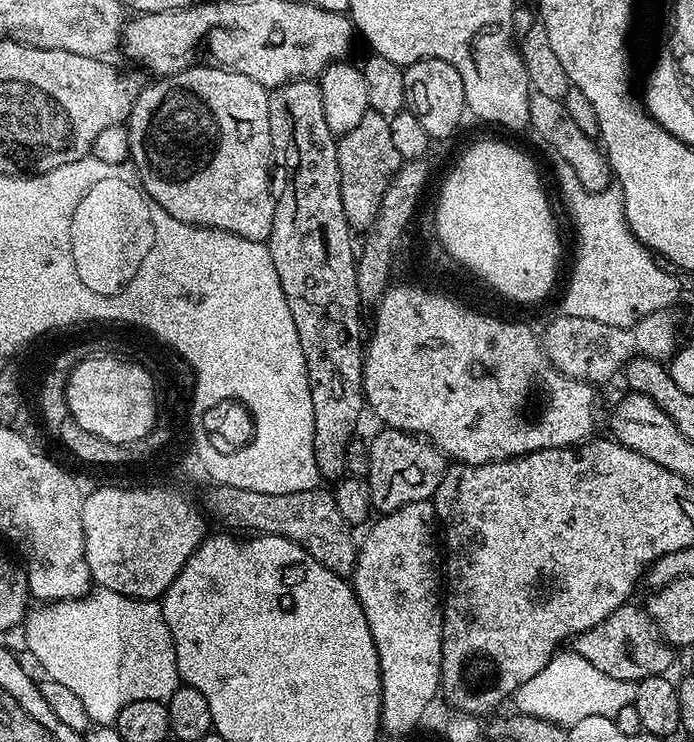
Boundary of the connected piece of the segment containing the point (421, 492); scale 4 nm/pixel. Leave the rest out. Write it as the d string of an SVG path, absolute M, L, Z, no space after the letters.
M385 427L370 440L366 451L372 463L366 479L372 487L372 507L377 513L396 512L410 502L432 500L438 486L444 483L444 453L419 435Z

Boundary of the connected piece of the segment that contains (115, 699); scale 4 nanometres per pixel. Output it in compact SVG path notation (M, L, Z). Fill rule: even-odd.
M97 587L87 596L76 600L44 602L27 613L23 621L24 640L32 656L44 667L44 676L62 682L73 694L82 698L86 712L98 726L115 725L122 706L143 700L168 701L182 681L172 631L164 621L164 609L155 600L140 600L137 596L123 596L108 588Z

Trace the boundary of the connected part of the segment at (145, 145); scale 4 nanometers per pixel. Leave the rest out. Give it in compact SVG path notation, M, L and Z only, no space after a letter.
M215 66L190 68L167 77L157 88L145 87L134 102L126 127L135 171L152 203L198 228L216 228L247 240L267 241L276 205L272 195L274 153L270 142L269 95L269 89L254 82L254 78Z

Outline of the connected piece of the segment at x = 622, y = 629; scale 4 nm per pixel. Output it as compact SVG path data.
M629 602L615 608L598 626L580 633L574 640L575 655L586 658L586 662L615 680L639 682L651 676L662 676L676 660L673 645L660 635L647 611L643 607L635 608L634 604Z

